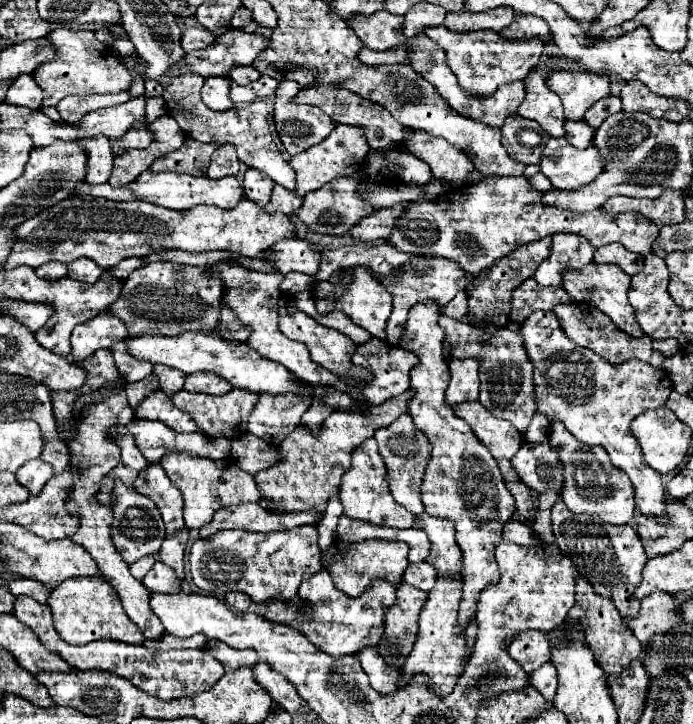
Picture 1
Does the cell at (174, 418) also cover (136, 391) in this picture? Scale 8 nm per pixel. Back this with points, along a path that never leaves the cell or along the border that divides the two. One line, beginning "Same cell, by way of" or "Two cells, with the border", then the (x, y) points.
Two cells, with the border (134, 408), (136, 408), (140, 404), (140, 401), (142, 401), (144, 397), (147, 397), (151, 392), (159, 390)

